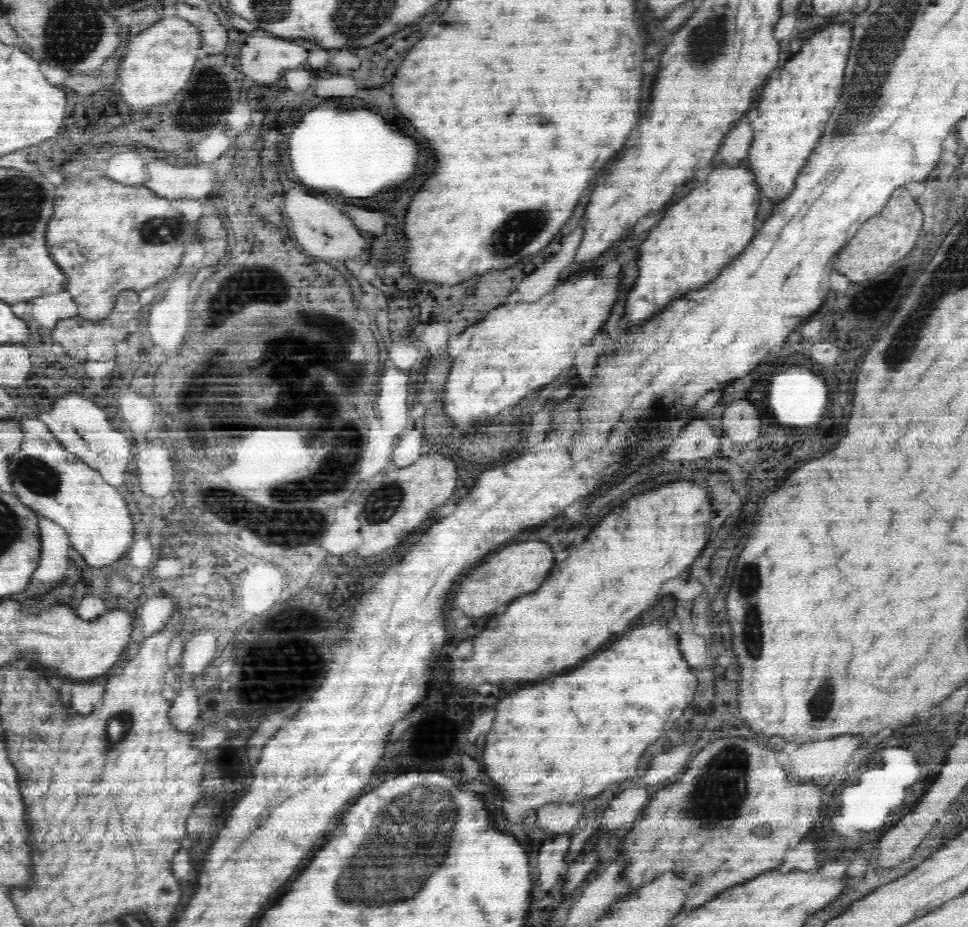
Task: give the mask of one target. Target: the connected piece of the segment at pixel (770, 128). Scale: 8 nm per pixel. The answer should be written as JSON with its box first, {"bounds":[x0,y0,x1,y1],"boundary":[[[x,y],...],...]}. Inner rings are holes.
{"bounds":[747,22,852,200],"boundary":[[[834,22],[828,28],[816,32],[798,54],[794,54],[778,72],[776,78],[762,86],[762,100],[758,104],[758,118],[752,120],[754,142],[747,160],[756,170],[756,180],[764,190],[764,196],[772,200],[786,198],[794,186],[794,180],[806,158],[812,154],[824,124],[832,116],[832,110],[840,98],[844,84],[844,70],[852,46],[852,24]]]}

